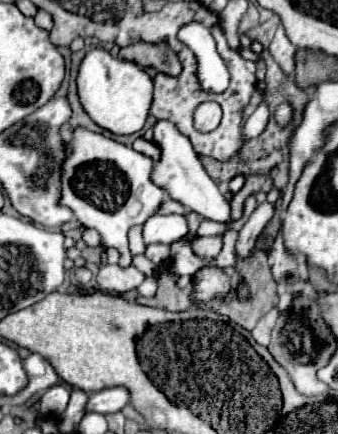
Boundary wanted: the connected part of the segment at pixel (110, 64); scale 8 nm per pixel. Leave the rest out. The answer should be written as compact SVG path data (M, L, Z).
M94 48L84 56L80 64L78 96L86 114L98 126L118 136L134 134L144 128L146 118L150 114L152 96L154 96L154 80L136 62L120 60L112 56L110 52L106 52L104 48Z

